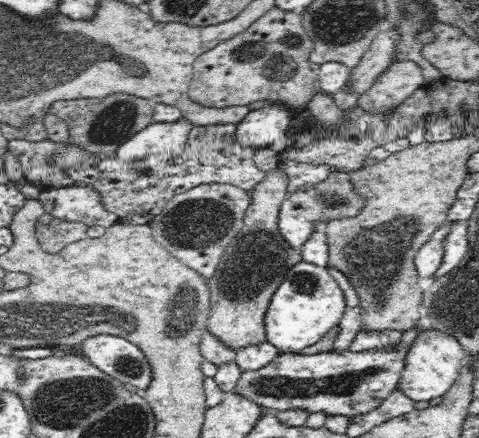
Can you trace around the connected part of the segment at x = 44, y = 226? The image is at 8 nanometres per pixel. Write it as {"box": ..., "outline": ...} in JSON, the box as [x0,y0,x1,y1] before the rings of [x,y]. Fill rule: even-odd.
{"box":[35,212,88,253],"outline":[[[47,212],[35,221],[37,242],[47,253],[61,252],[65,246],[84,239],[87,231],[88,226],[81,222],[57,219]]]}

